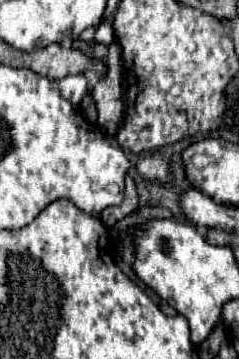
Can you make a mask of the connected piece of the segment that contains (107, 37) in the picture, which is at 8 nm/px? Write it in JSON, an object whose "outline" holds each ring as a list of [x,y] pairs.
{"outline":[[[101,22],[101,26],[95,32],[95,40],[111,44],[111,40],[113,40],[113,24],[111,22]]]}

